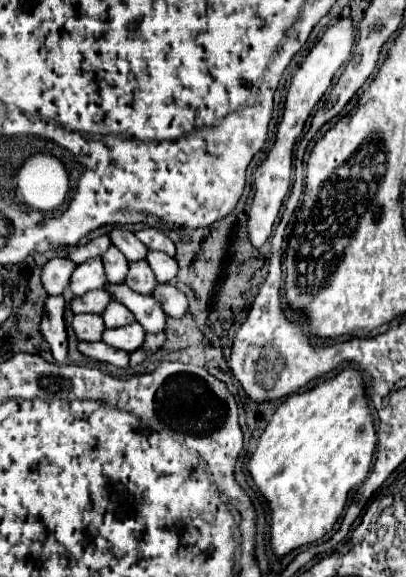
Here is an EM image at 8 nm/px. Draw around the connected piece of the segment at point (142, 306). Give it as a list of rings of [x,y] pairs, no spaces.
[[[107,283],[105,291],[109,291],[115,301],[123,303],[147,333],[161,333],[165,329],[165,313],[161,305],[153,299],[153,295],[135,293],[123,283],[117,283],[117,285]]]

